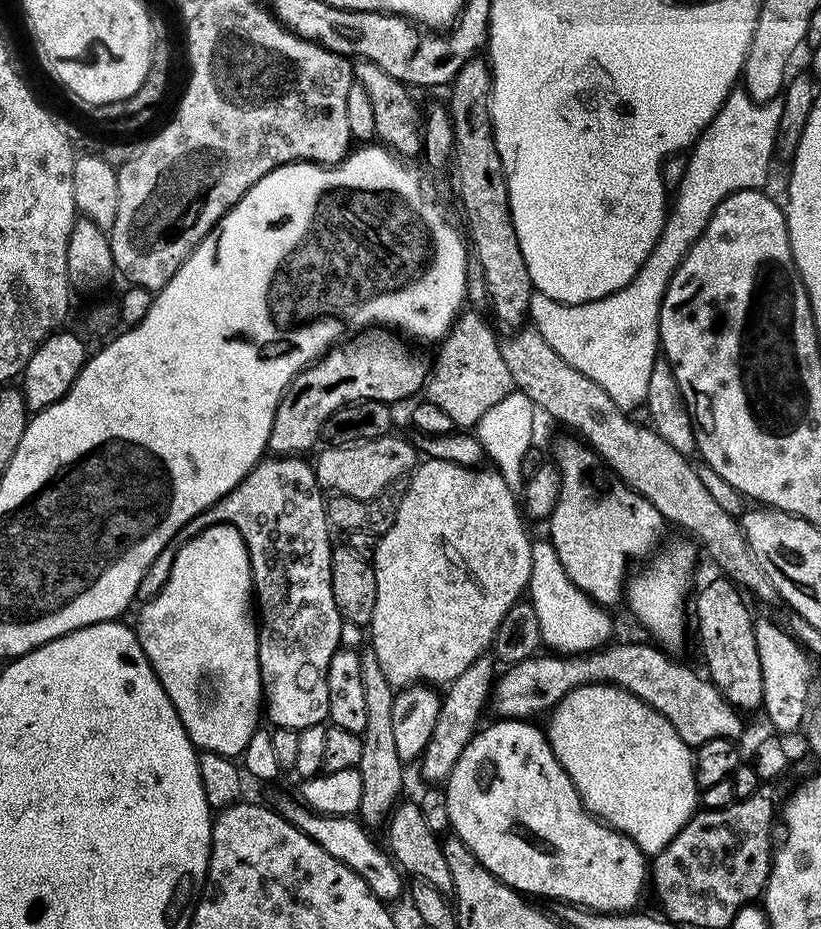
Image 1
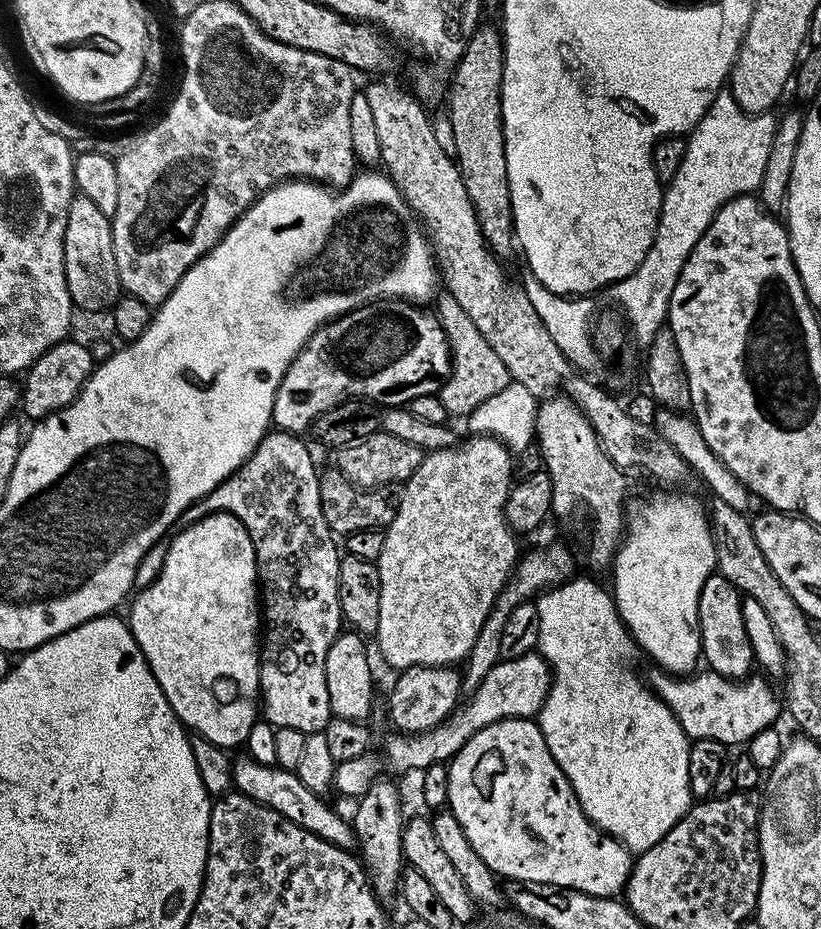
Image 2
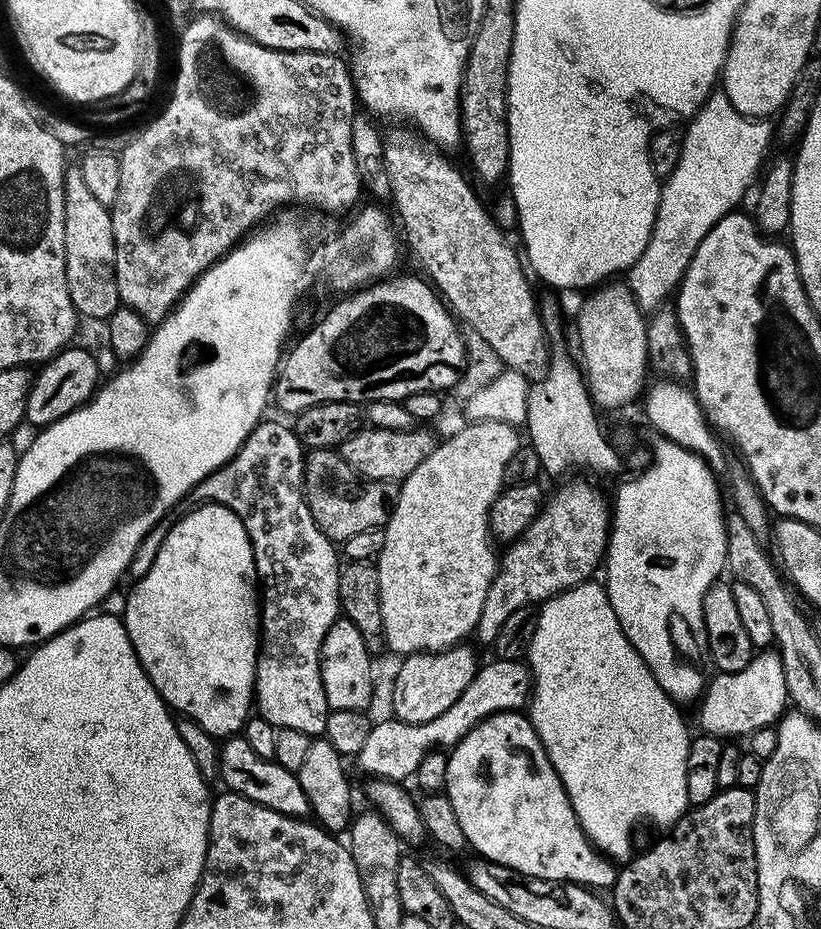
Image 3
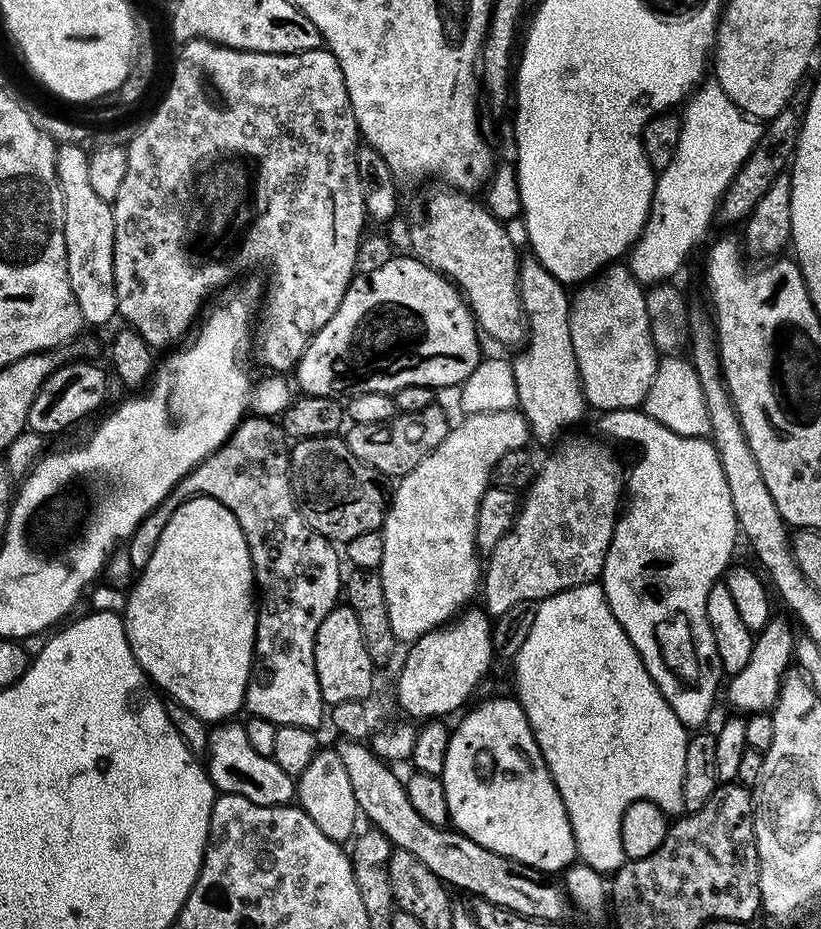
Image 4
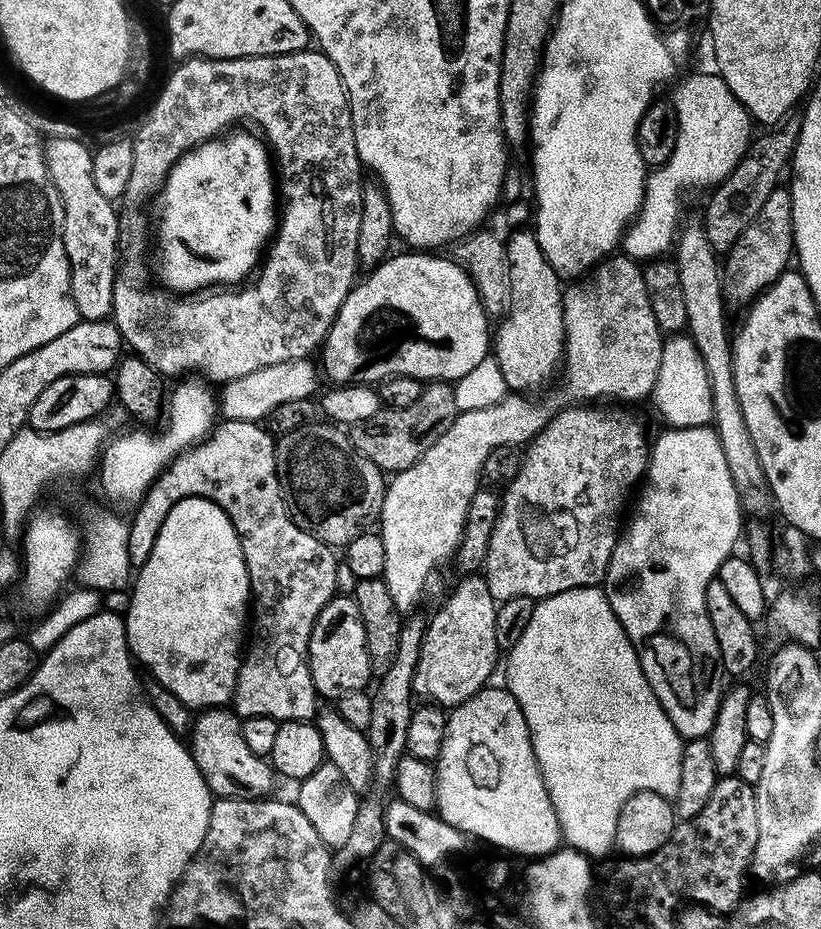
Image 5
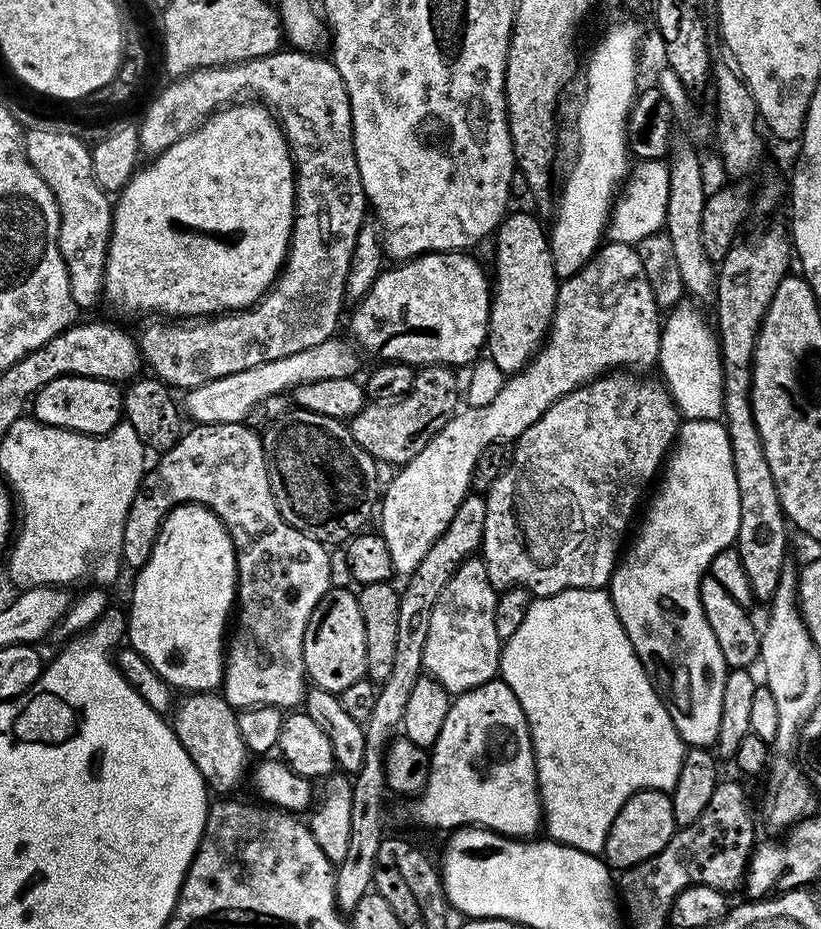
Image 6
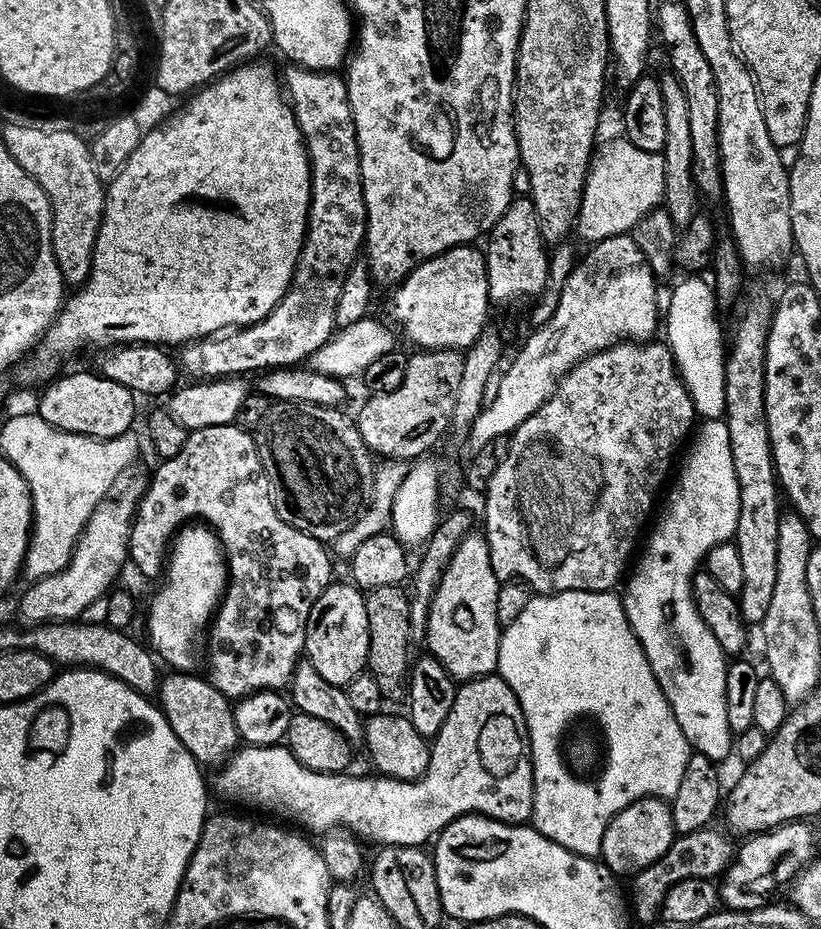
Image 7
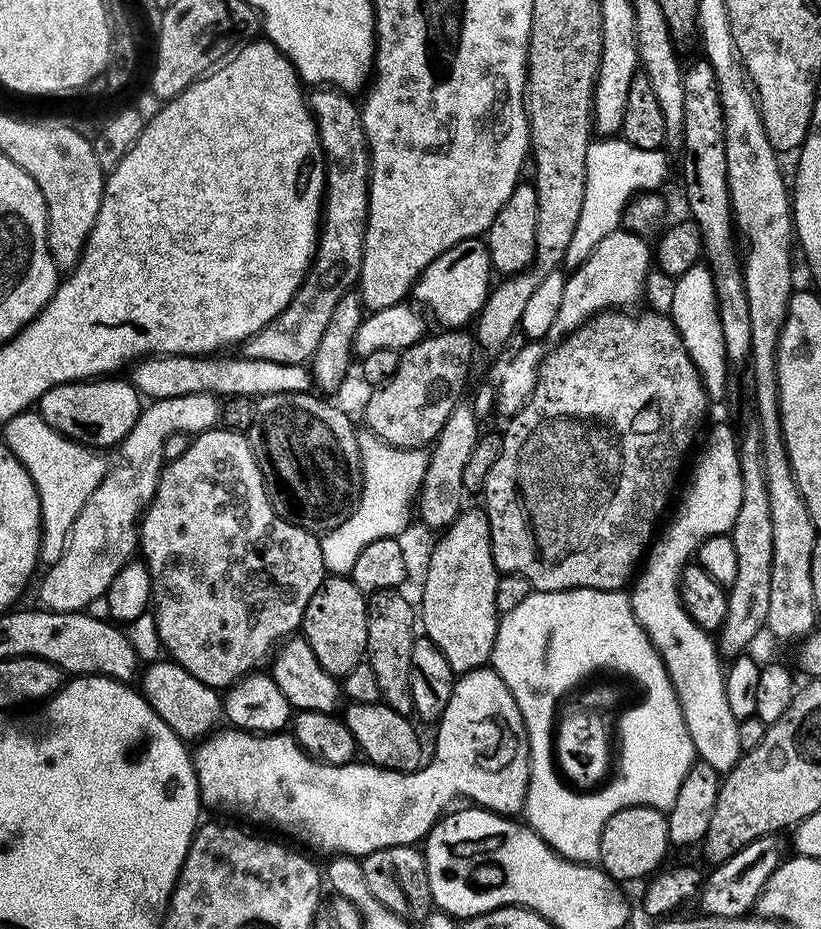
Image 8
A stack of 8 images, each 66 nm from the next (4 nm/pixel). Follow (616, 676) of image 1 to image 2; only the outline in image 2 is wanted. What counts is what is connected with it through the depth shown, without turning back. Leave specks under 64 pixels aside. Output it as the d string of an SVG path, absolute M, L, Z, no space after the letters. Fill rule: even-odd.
M533 650L522 654L522 658L500 660L490 666L486 678L471 689L472 696L463 701L456 711L451 712L438 726L425 732L411 734L391 734L384 740L384 760L396 772L408 772L411 768L423 770L435 764L444 764L474 738L478 730L486 726L494 726L494 722L503 720L531 720L539 717L540 708L546 702L552 685L552 668ZM658 667L651 671L646 676L648 687L672 711L674 718L678 718L689 741L710 738L729 746L744 746L750 738L754 738L754 734L758 734L758 730L773 727L780 716L780 708L782 712L781 697L780 700L776 697L775 690L767 684L769 681L763 675L752 674L739 681L728 680L711 670L685 676Z

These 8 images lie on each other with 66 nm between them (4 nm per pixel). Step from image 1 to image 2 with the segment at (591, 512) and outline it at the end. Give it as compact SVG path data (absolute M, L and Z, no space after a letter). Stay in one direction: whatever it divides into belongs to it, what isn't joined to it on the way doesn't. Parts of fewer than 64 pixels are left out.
M563 394L539 401L535 443L538 445L543 471L550 474L550 482L554 486L552 516L568 520L585 508L589 520L588 549L584 552L584 560L592 568L607 569L615 560L616 549L626 531L624 499L628 496L629 477L607 456L594 426L584 416L583 410Z

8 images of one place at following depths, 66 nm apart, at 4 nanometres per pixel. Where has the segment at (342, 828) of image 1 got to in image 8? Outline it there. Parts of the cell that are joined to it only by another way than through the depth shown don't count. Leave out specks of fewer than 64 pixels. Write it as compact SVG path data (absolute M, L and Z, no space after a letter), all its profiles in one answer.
M163 659L156 660L149 668L147 665L143 669L138 680L142 699L145 705L152 709L152 715L158 717L166 726L170 726L170 730L174 730L178 739L185 742L199 742L205 736L217 731L219 724L216 723L221 723L221 693L217 689L206 686L206 682L198 682L198 678L190 674L190 670L186 670L175 660Z

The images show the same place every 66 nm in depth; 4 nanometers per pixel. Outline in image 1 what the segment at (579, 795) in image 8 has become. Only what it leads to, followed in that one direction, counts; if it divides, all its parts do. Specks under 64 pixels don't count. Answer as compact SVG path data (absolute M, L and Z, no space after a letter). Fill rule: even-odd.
M547 538L538 539L532 546L532 573L528 579L527 591L530 602L538 614L540 638L548 644L556 654L583 654L595 652L613 639L612 620L608 617L609 609L593 602L562 570L562 562L558 562L558 554L552 541ZM587 684L570 690L551 709L546 735L562 770L574 782L584 807L609 828L629 836L645 857L654 858L686 826L698 808L694 752L658 710L616 684Z

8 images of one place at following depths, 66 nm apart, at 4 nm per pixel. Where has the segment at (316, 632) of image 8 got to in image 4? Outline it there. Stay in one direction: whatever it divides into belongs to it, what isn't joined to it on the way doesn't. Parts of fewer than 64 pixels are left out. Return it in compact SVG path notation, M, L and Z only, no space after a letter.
M337 606L322 618L322 626L318 626L318 634L314 638L314 670L318 674L318 686L325 705L369 699L374 666L370 662L370 654L366 654L366 642L362 642L358 614L354 614L352 608Z

